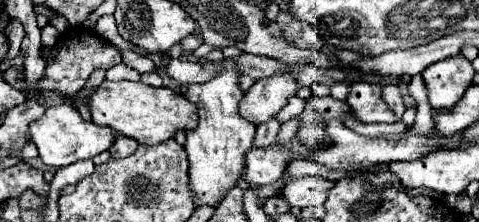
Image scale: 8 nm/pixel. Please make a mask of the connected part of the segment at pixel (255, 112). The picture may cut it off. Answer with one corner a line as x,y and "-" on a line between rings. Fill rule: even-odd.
291,75
259,79
249,91
245,91
245,99
241,99
241,115
253,125
261,125
273,119
273,115
287,105
287,97
295,95
297,89
299,85

